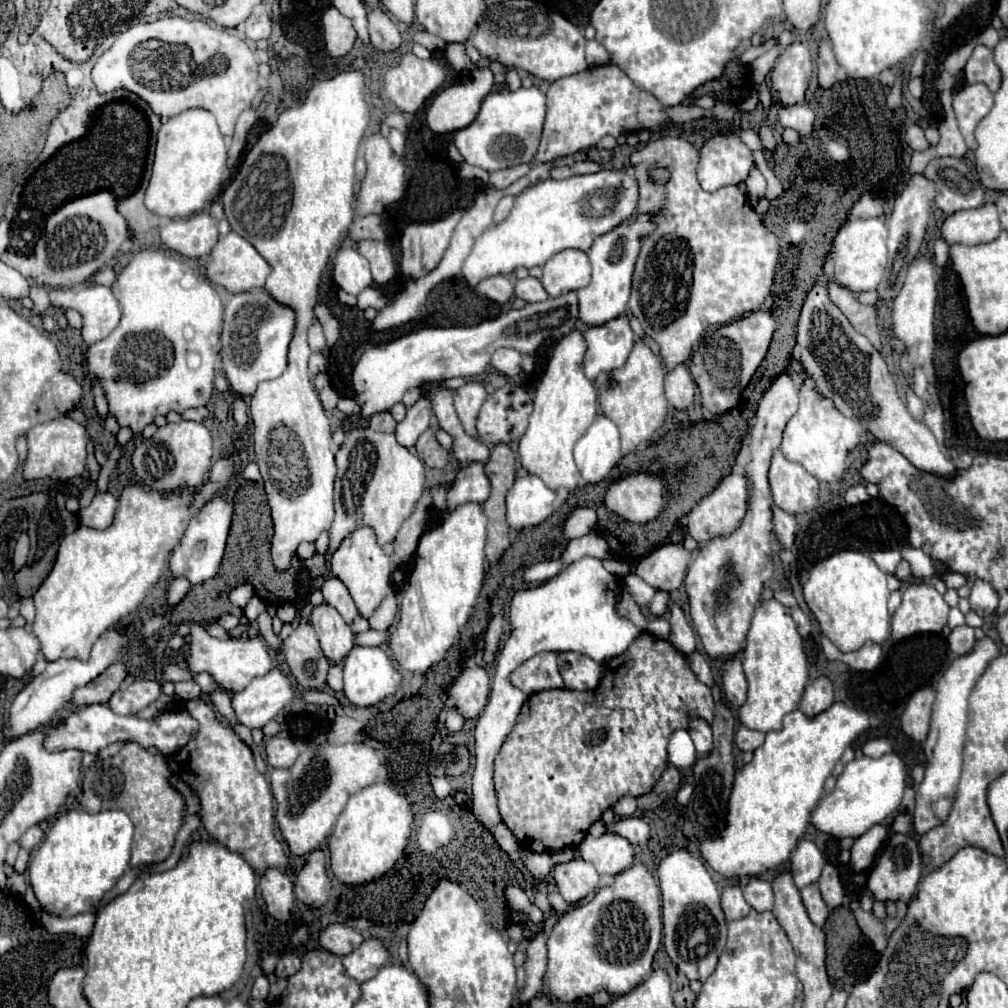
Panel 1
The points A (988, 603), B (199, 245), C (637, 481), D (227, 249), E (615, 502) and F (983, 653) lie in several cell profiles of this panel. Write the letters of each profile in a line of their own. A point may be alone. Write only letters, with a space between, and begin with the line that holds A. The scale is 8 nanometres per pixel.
A
B
C E
D
F

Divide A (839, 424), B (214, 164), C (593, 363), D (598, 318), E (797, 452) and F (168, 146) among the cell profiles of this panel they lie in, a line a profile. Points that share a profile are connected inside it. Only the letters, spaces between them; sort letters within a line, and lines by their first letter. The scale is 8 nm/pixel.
A E
B F
C
D

